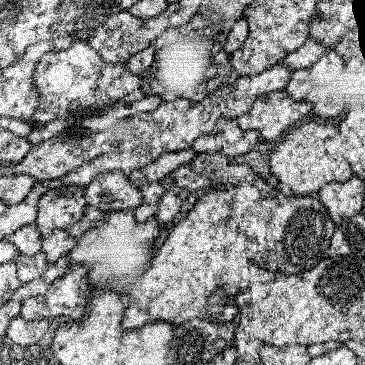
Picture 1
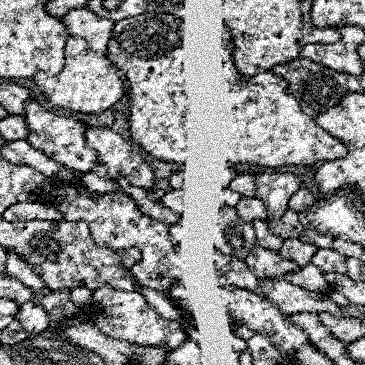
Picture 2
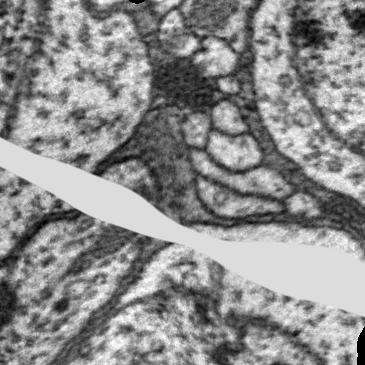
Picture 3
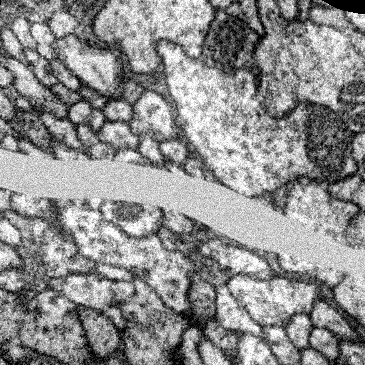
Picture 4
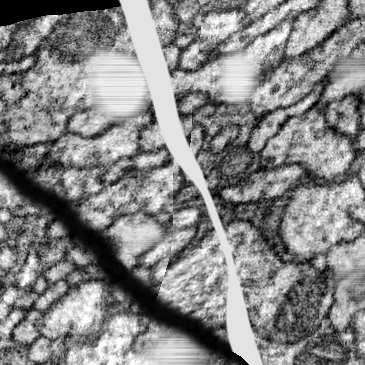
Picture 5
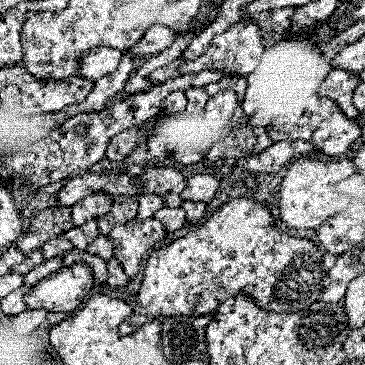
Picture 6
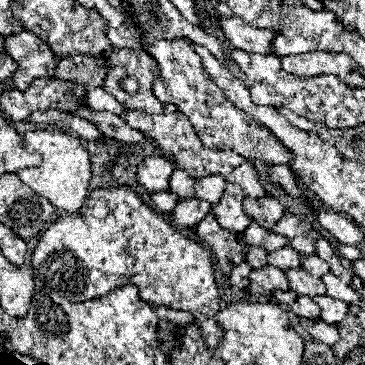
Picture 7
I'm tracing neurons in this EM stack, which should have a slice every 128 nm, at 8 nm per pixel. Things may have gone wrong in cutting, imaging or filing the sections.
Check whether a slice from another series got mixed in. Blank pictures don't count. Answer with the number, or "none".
3

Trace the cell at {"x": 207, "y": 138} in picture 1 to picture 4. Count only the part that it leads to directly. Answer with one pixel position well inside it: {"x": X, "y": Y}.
{"x": 232, "y": 316}

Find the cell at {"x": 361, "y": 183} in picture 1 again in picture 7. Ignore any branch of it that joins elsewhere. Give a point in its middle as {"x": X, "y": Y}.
{"x": 14, "y": 205}

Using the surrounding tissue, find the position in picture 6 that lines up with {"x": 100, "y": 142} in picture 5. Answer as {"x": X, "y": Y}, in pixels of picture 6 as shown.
{"x": 123, "y": 82}

